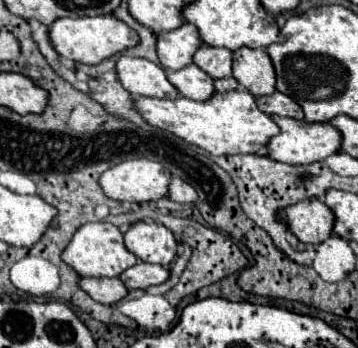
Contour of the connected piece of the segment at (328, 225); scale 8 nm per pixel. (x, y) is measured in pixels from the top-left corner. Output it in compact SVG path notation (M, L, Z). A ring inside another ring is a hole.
M304 199L290 207L278 209L278 221L286 223L288 229L302 241L318 245L332 235L334 213L318 199Z

